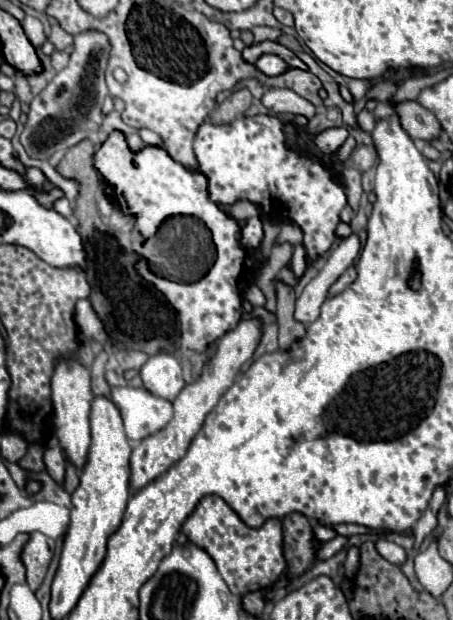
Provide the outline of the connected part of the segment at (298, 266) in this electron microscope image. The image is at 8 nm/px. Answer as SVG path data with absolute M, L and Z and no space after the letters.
M299 244L299 246L295 246L295 252L293 252L293 258L291 258L291 268L293 268L293 272L295 272L295 276L299 278L303 272L305 272L305 268L307 268L307 260L305 260L305 248Z

